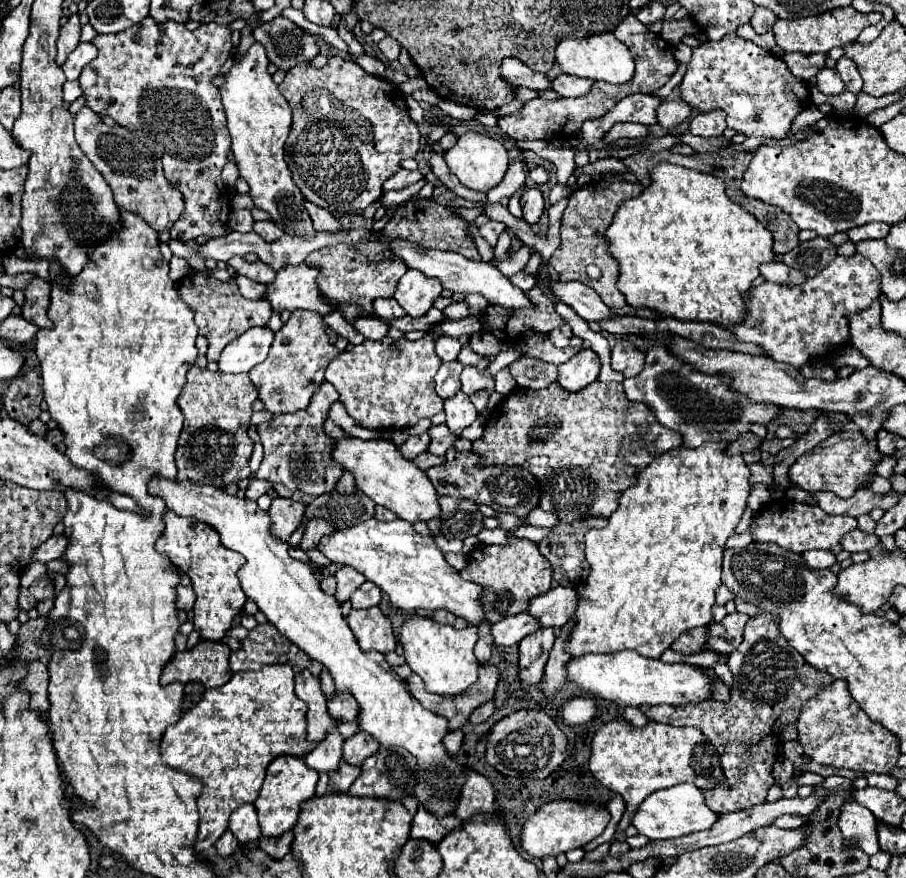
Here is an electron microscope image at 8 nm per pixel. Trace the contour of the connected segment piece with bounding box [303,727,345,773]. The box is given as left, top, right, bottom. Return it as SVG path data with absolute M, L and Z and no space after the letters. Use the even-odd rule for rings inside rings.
M333 727L323 743L319 743L313 751L309 751L303 759L307 767L319 771L319 773L335 773L339 769L341 761L341 747L343 747L343 737L339 735L339 729Z

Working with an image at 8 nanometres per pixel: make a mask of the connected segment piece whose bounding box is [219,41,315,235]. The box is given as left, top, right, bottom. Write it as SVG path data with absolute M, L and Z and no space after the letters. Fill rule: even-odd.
M253 43L247 51L247 55L239 61L233 63L233 67L227 73L227 81L219 87L221 97L223 97L223 107L227 113L227 129L231 133L231 149L235 155L235 163L239 167L241 177L249 183L249 195L255 201L255 207L261 211L267 211L271 215L271 221L277 223L277 227L281 227L285 233L297 233L297 235L309 235L315 233L313 229L313 221L305 209L305 197L301 195L301 191L297 189L297 185L293 183L293 177L289 173L289 167L285 163L285 141L289 135L289 127L291 127L291 109L289 103L285 101L285 97L279 93L277 85L273 83L269 71L267 71L269 59L265 53L265 47L261 43Z

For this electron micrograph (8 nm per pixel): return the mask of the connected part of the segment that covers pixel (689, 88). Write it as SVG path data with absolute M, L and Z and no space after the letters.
M729 33L719 41L705 41L693 49L679 89L683 101L699 113L723 109L729 129L775 139L785 137L793 117L811 105L807 83L797 79L783 59L757 47L753 41L741 39L737 33Z

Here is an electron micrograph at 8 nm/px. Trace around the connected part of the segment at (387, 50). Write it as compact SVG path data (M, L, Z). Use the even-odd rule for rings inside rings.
M385 37L385 39L379 41L377 45L379 45L381 53L383 53L389 61L395 61L395 59L399 57L399 43L397 43L393 37Z

